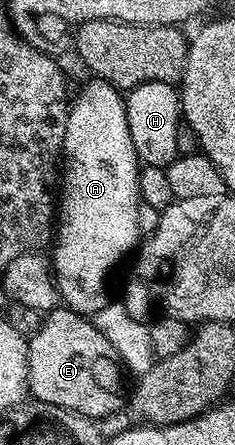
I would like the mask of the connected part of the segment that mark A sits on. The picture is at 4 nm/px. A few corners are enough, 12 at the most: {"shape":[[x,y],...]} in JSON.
{"shape":[[122,91],[72,99],[51,261],[92,316],[134,253],[142,167]]}

